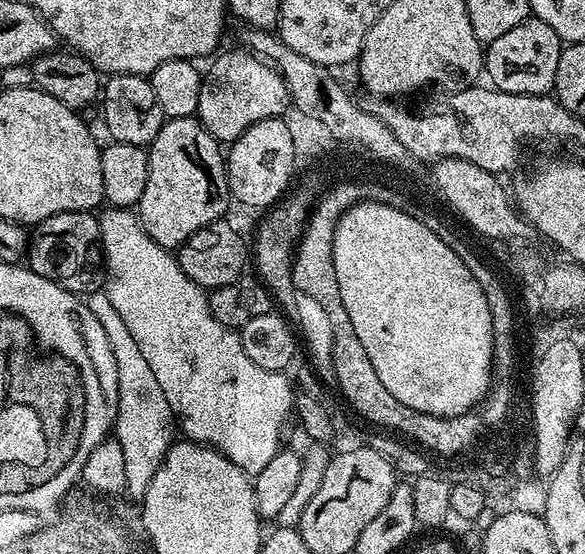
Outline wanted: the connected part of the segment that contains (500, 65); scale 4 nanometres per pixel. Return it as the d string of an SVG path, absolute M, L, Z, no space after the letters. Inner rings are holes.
M530 18L519 22L495 38L483 52L483 72L488 83L499 92L510 92L516 96L544 96L553 92L555 70L559 67L559 54L563 42L547 22Z

